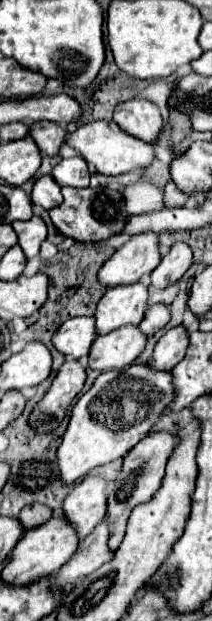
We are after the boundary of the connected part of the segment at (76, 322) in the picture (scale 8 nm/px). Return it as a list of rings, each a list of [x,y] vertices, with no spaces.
[[[81,316],[81,318],[71,318],[69,322],[65,322],[53,334],[53,344],[65,356],[85,358],[89,354],[95,338],[97,338],[95,318],[93,316],[89,316],[89,318]]]

